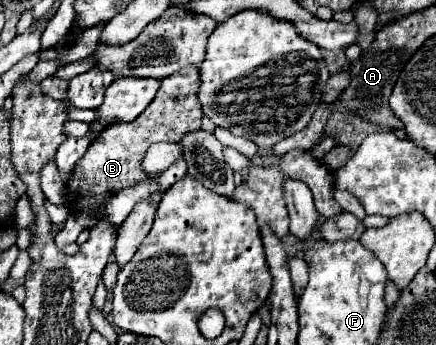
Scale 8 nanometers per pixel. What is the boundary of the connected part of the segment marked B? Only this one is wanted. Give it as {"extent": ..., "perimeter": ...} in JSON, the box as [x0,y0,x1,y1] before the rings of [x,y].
{"extent":[66,67,202,211],"perimeter":[[[184,67],[184,71],[178,71],[176,75],[170,75],[168,79],[162,81],[154,101],[150,103],[148,109],[144,109],[142,115],[138,115],[132,123],[112,123],[108,125],[106,129],[100,131],[100,135],[90,143],[86,155],[80,159],[80,163],[76,165],[68,185],[66,185],[66,191],[68,191],[68,203],[72,207],[72,211],[82,211],[82,209],[100,209],[104,205],[104,201],[118,193],[120,189],[126,189],[142,179],[152,179],[148,173],[144,173],[140,169],[140,163],[148,151],[148,147],[152,143],[158,143],[158,141],[168,141],[168,143],[180,143],[182,137],[188,133],[188,131],[196,131],[200,129],[200,119],[202,119],[202,107],[200,107],[200,101],[198,101],[198,91],[200,87],[200,75],[198,75],[198,69],[196,67]]]}

